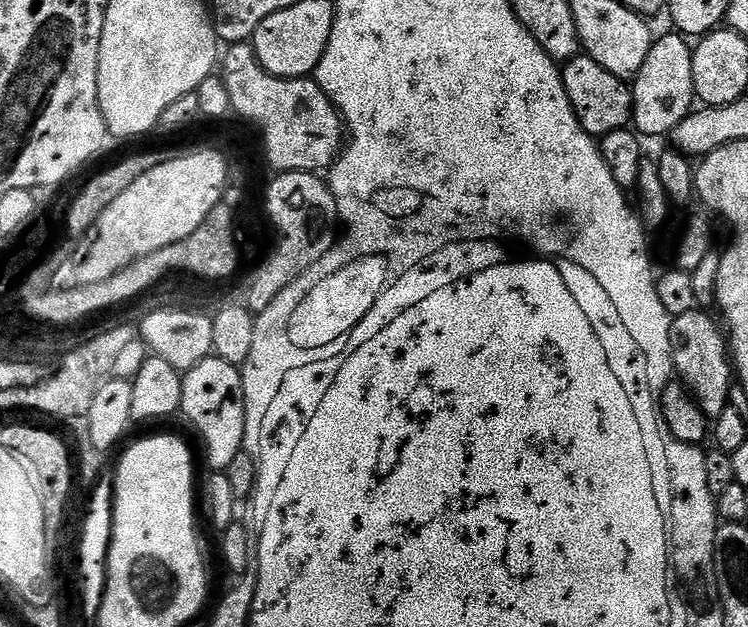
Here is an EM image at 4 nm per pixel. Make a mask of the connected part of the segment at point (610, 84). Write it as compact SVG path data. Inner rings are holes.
M584 54L565 63L562 75L572 109L589 136L603 138L611 132L619 132L629 127L632 118L632 90L625 81L617 79L611 69L601 67Z

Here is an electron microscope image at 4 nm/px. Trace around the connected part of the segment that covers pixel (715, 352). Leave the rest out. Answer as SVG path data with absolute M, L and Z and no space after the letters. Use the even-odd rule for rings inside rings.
M693 310L686 313L685 316L677 316L672 320L672 360L671 367L676 368L679 379L685 388L694 397L700 409L704 411L705 416L715 418L719 416L729 403L728 383L732 380L732 372L728 369L728 352L724 349L724 340L720 337L718 329L712 325L712 320L708 316L703 316L700 310Z

